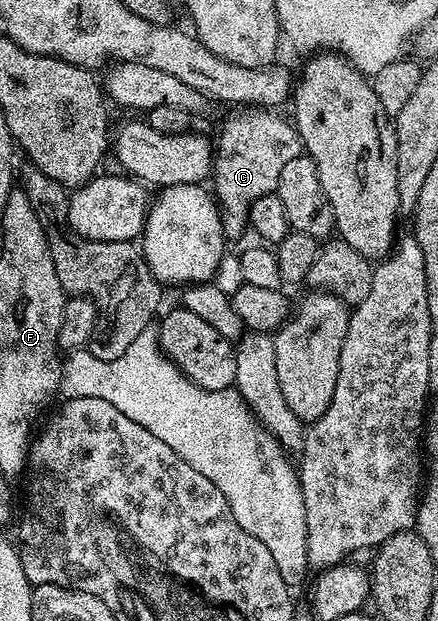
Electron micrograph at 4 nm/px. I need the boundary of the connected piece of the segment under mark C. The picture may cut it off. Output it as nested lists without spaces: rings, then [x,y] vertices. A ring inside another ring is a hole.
[[[242,108],[222,126],[222,135],[216,138],[216,157],[212,167],[213,193],[222,211],[222,226],[227,232],[246,230],[250,220],[250,205],[260,196],[268,196],[277,191],[280,184],[280,172],[287,166],[288,160],[303,157],[302,137],[289,117],[281,118],[274,108]]]

